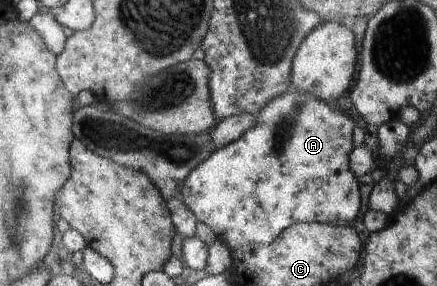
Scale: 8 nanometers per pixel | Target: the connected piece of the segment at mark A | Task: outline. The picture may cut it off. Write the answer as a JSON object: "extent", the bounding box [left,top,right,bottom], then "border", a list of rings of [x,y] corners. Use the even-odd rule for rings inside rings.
{"extent":[180,88,361,251],"border":[[[293,88],[280,96],[266,103],[256,114],[253,129],[245,131],[239,140],[216,148],[192,169],[181,189],[180,198],[189,211],[230,251],[235,251],[241,241],[269,245],[293,224],[317,222],[353,226],[361,211],[361,183],[349,165],[349,155],[354,148],[353,119],[311,93],[301,93]]]}

